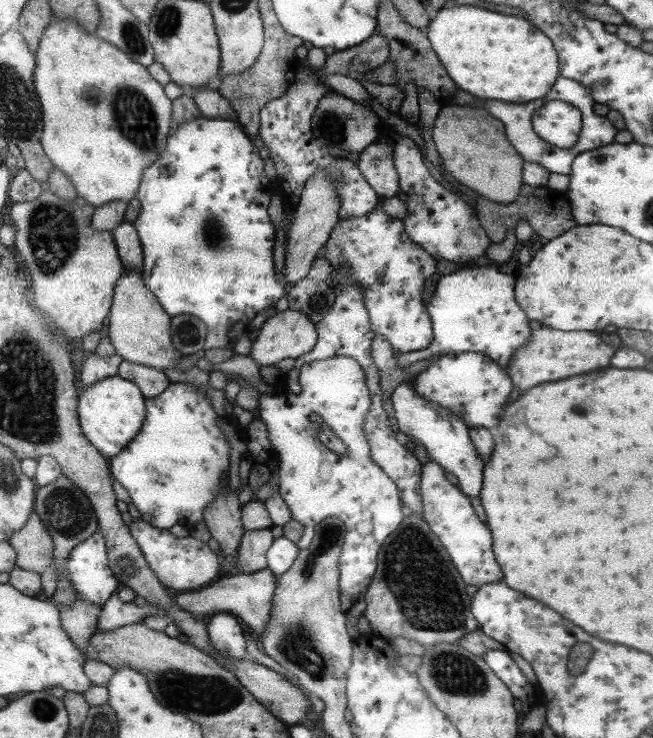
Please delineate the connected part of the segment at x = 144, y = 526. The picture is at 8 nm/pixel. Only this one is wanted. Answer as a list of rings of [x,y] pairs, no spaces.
[[[134,513],[134,520],[128,526],[132,536],[139,547],[143,549],[143,555],[147,563],[163,583],[164,587],[172,592],[196,591],[208,586],[210,580],[218,574],[218,556],[208,548],[208,542],[194,540],[194,538],[175,536],[169,529],[159,529],[147,521],[138,518]]]

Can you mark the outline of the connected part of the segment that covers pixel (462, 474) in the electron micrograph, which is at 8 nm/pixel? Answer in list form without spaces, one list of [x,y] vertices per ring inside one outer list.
[[[416,375],[406,379],[391,394],[399,431],[407,436],[418,438],[426,448],[428,455],[432,456],[432,460],[436,460],[445,472],[450,472],[458,478],[459,489],[466,496],[478,498],[482,490],[484,460],[474,448],[470,428],[460,415],[454,415],[448,409],[444,409],[442,405],[421,397],[414,387],[414,378]]]

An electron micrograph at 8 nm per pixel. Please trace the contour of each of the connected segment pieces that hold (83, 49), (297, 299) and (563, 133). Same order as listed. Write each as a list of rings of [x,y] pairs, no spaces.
[[[53,19],[52,23],[46,27],[42,33],[40,45],[36,50],[36,68],[34,71],[34,86],[41,102],[43,110],[43,135],[41,145],[44,153],[57,170],[60,170],[71,182],[80,198],[84,198],[89,204],[102,207],[104,204],[115,203],[122,200],[127,204],[139,193],[142,185],[144,173],[147,168],[159,160],[159,157],[168,148],[168,138],[170,138],[170,122],[172,122],[172,100],[164,94],[164,85],[160,86],[158,81],[150,73],[150,70],[139,61],[132,60],[131,57],[119,49],[116,45],[110,44],[96,34],[92,35],[84,31],[82,25],[76,19]]]
[[[304,277],[294,283],[287,299],[290,309],[307,313],[313,322],[319,323],[330,312],[336,296],[326,281]]]
[[[554,100],[535,112],[535,129],[540,137],[554,147],[576,146],[583,134],[583,113],[575,105]]]

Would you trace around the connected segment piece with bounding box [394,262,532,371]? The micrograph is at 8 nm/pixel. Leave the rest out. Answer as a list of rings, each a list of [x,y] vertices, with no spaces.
[[[476,264],[476,268],[462,268],[458,274],[448,274],[438,282],[438,288],[428,302],[428,312],[434,322],[434,342],[431,346],[420,351],[404,353],[394,356],[400,369],[406,369],[410,364],[427,358],[440,358],[447,354],[458,354],[458,352],[474,351],[492,357],[492,360],[507,371],[512,356],[524,347],[531,339],[530,318],[527,312],[520,306],[515,296],[516,275],[514,268],[506,268],[506,272],[500,272],[496,264]]]

